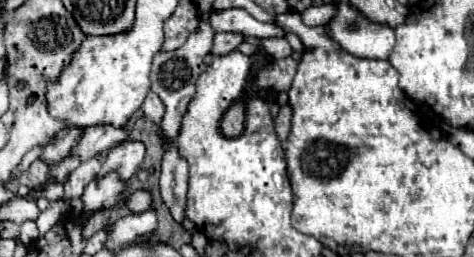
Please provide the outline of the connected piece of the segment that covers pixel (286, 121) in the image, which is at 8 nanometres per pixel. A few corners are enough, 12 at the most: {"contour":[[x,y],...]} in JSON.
{"contour":[[280,108],[276,116],[276,134],[288,138],[292,108]]}

